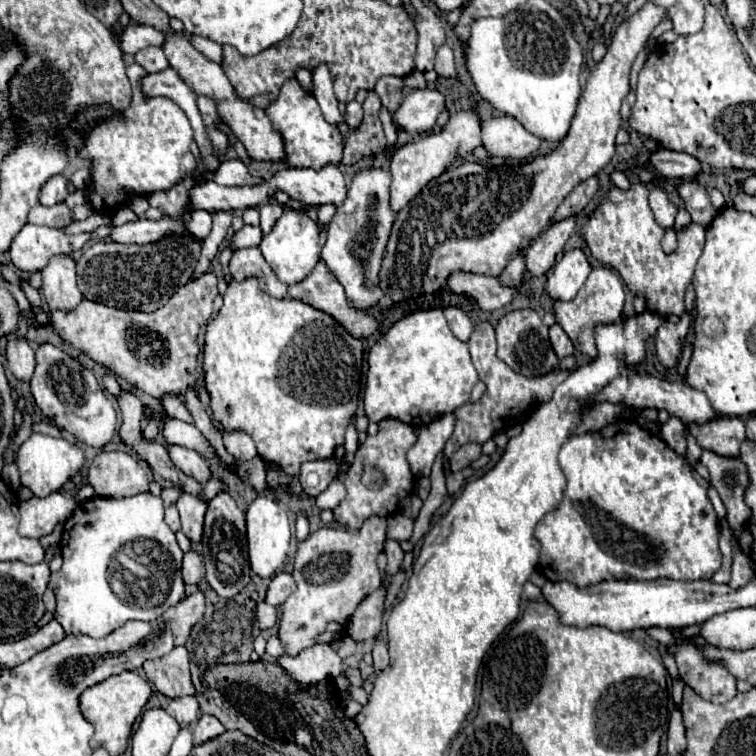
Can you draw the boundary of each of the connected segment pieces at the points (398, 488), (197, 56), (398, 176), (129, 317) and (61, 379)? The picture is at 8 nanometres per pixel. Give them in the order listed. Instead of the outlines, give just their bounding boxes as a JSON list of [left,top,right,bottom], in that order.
[[335,418,417,530],[163,36,285,162],[391,112,481,214],[49,272,217,404],[31,344,117,448]]

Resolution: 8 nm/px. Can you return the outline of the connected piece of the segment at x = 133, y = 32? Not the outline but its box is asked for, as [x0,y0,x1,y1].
[115,24,169,54]

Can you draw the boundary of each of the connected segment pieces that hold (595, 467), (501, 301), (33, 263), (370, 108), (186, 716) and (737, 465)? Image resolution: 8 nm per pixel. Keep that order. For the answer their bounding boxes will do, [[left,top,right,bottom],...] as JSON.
[[537,420,721,588],[447,272,515,310],[11,224,89,272],[343,90,385,164],[167,696,199,726],[699,450,749,540]]

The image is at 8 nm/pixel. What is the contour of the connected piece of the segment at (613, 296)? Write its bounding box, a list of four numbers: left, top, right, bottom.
[555,266,625,358]

